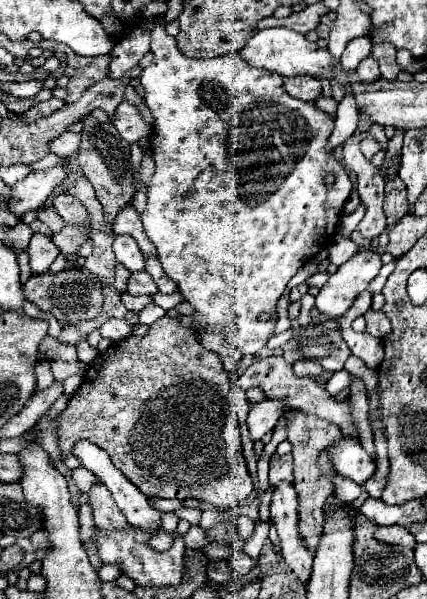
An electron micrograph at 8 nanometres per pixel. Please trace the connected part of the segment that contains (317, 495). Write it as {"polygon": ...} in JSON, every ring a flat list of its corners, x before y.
{"polygon":[[295,412,289,416,289,442,293,444,293,460,295,460,295,490,299,494,299,530,309,544,309,548,317,548,321,540,321,526,323,526,323,504,333,494,333,482,331,478,319,468,317,458,321,452,329,454,329,448,341,440,341,430,335,424,329,424,327,420,321,420,317,416,309,416,303,412]]}

